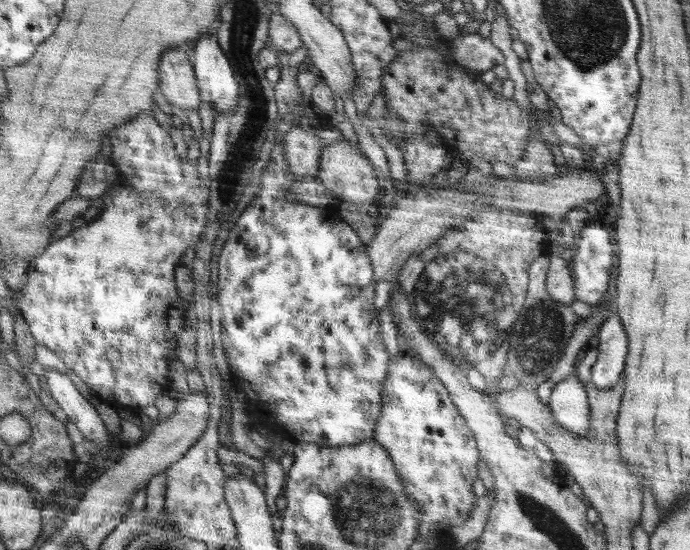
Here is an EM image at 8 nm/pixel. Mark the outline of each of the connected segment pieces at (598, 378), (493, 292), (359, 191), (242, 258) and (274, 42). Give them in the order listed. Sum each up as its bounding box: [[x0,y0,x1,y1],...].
[[591,313,628,390],[399,203,549,386],[313,138,380,206],[218,138,390,447],[268,13,302,53]]

